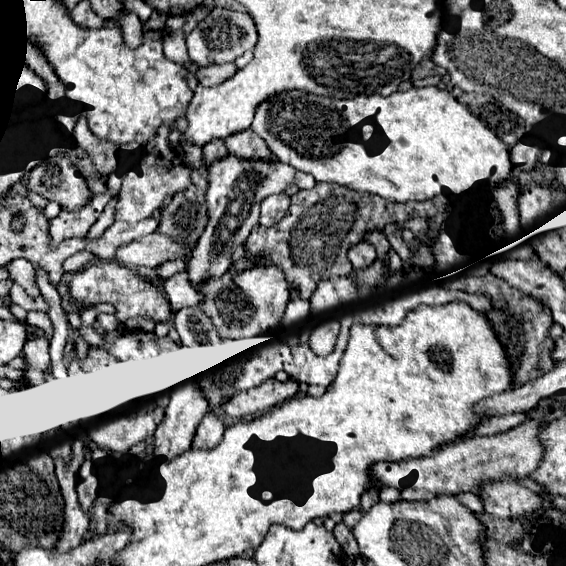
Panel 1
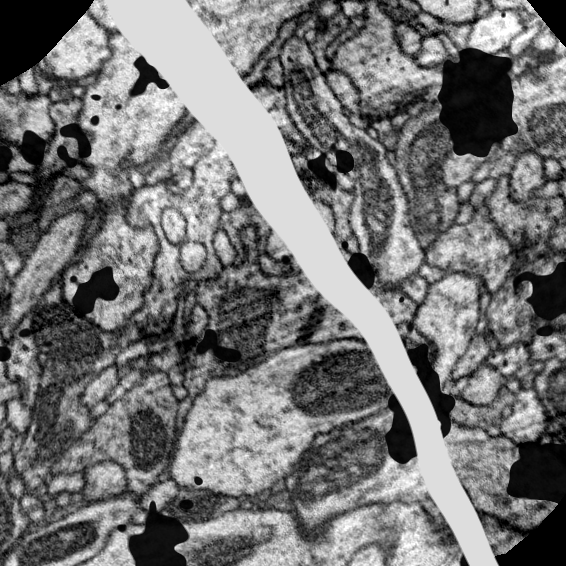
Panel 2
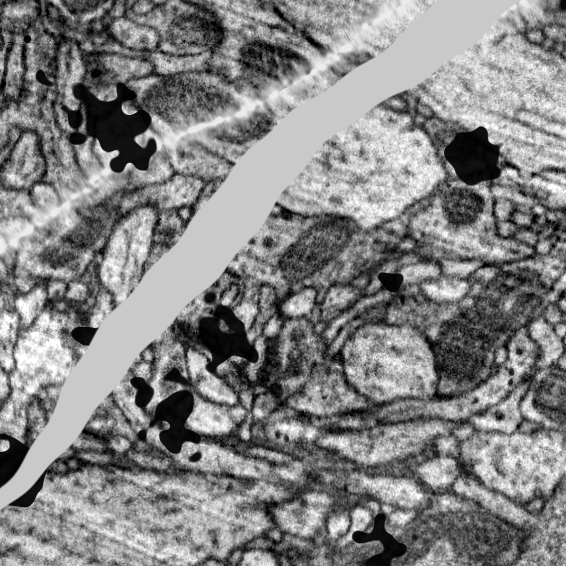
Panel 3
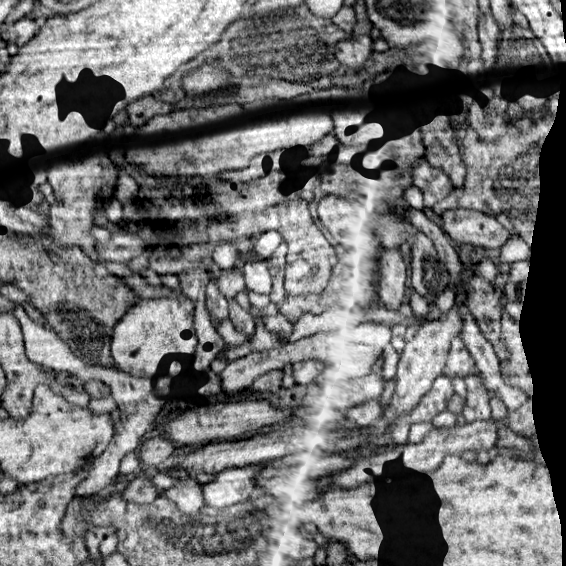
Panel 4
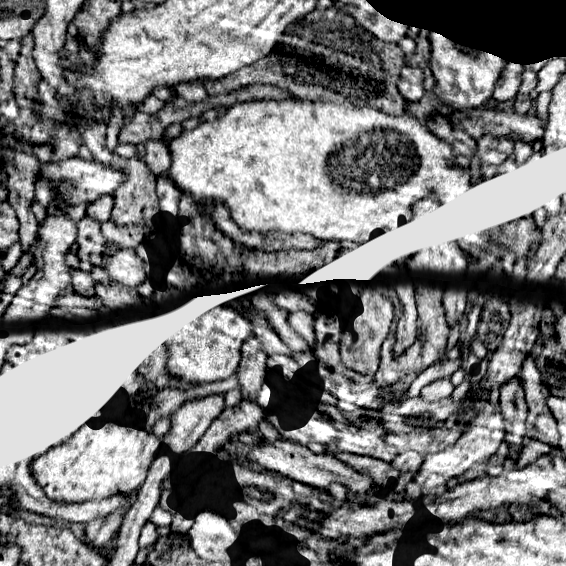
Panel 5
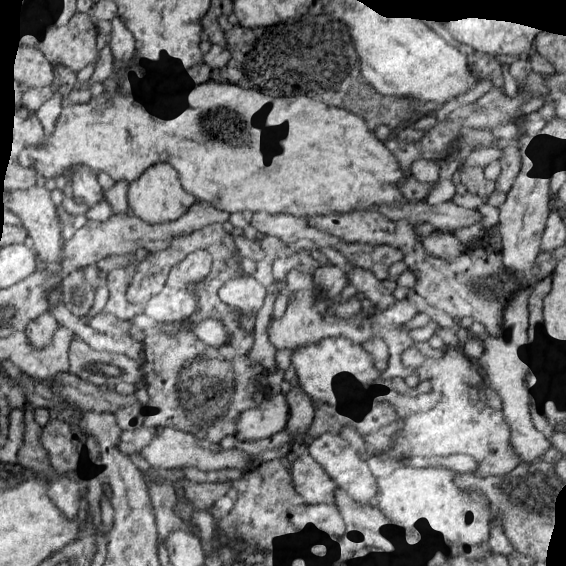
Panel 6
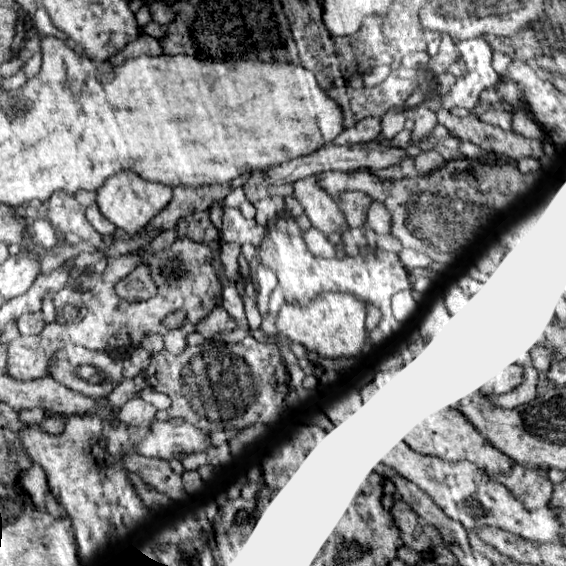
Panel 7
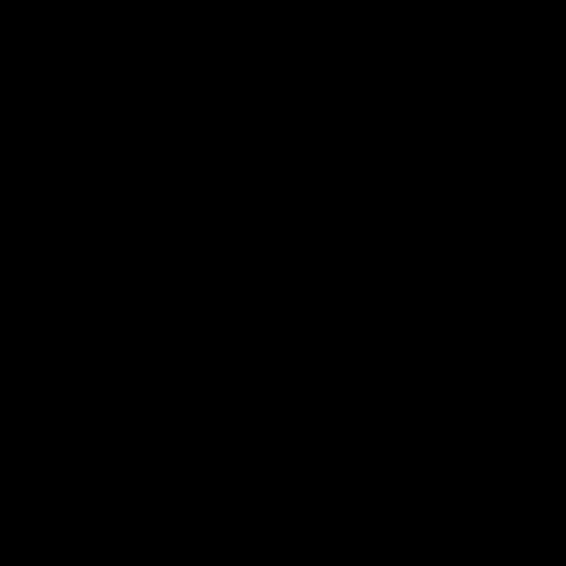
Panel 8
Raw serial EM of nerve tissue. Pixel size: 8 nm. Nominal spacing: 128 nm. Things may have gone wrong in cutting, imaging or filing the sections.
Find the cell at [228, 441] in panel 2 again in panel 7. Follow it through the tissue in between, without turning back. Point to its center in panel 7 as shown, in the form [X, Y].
[177, 121]

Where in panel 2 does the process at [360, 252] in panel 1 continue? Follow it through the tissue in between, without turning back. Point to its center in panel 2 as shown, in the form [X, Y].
[199, 319]

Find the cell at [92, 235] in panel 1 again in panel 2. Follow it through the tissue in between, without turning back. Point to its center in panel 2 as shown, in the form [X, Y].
[527, 225]

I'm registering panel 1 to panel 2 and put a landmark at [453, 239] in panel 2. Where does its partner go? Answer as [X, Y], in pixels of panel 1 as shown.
[173, 192]

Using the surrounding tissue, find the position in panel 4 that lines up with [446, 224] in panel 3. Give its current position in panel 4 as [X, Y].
[87, 188]

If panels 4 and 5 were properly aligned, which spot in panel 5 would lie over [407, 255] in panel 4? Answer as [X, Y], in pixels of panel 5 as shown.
[467, 305]

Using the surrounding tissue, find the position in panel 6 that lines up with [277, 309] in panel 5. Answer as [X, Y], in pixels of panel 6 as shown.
[292, 326]

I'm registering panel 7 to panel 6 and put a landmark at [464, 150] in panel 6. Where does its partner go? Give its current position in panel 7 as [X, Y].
[421, 90]

